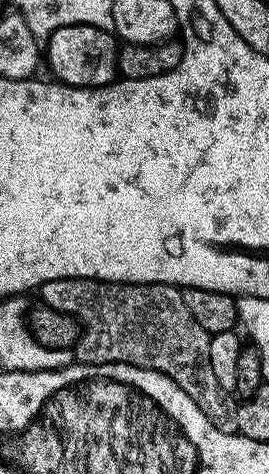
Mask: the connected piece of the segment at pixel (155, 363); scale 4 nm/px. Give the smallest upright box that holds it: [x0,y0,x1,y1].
[37,278,238,432]

